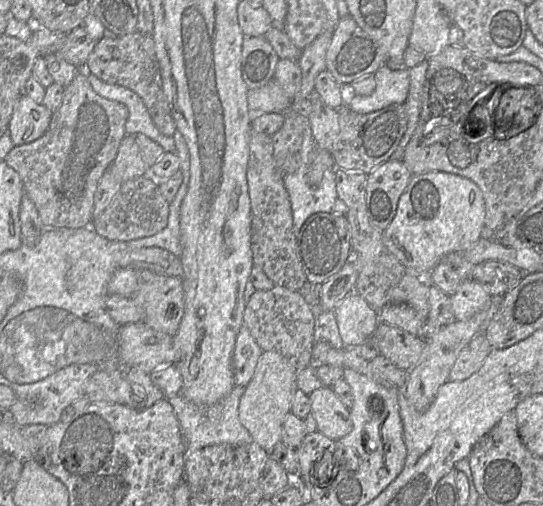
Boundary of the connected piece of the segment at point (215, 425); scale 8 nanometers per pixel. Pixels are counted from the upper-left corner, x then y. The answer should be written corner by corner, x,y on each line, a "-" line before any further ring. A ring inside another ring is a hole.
235,386
225,399
212,406
189,401
181,395
168,399
174,409
185,441
185,459
194,451
209,445
254,442
249,431
239,420
238,408
245,389
246,386

